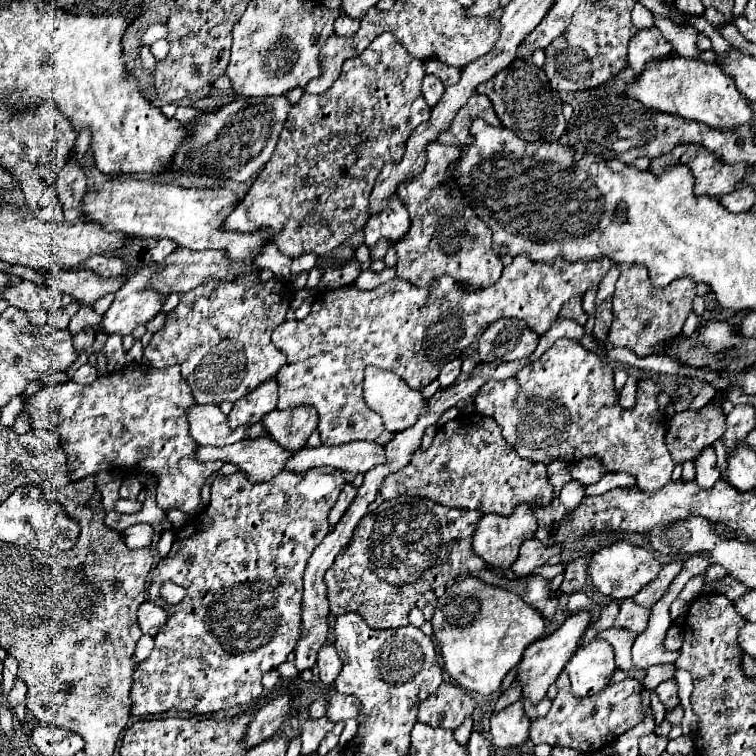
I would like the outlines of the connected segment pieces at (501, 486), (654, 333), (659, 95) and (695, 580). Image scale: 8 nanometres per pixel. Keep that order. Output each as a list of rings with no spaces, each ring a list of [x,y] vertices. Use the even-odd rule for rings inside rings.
[[[478,411],[460,413],[440,427],[432,445],[414,451],[412,461],[398,473],[386,477],[380,487],[384,499],[394,499],[398,495],[426,497],[446,507],[480,509],[506,517],[514,513],[514,505],[522,501],[534,507],[550,505],[554,497],[552,491],[546,465],[520,459],[514,447],[504,441],[500,425]]]
[[[630,265],[622,271],[614,291],[614,321],[610,327],[608,343],[614,347],[628,347],[638,357],[650,355],[654,345],[674,339],[692,311],[696,297],[696,283],[692,279],[674,279],[666,287],[654,287],[644,265]]]
[[[680,55],[652,59],[646,69],[632,79],[626,93],[650,109],[694,119],[714,129],[734,129],[738,125],[748,125],[752,119],[752,109],[736,89],[734,79],[724,75],[716,63],[704,63],[700,59],[686,59]]]
[[[696,575],[696,577],[692,577],[692,579],[686,583],[686,587],[680,591],[678,599],[690,603],[690,601],[694,601],[700,593],[702,593],[702,575]]]

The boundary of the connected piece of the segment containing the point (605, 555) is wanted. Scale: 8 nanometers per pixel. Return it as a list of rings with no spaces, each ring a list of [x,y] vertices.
[[[618,541],[614,545],[608,545],[600,551],[596,551],[592,555],[592,559],[588,561],[588,575],[592,585],[608,597],[614,599],[628,599],[634,597],[642,587],[646,587],[650,581],[654,581],[660,573],[662,565],[654,559],[654,555],[644,549],[644,547],[634,547],[626,541]]]

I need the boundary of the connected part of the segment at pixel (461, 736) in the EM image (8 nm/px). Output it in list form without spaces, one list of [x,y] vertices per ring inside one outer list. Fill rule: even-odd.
[[[468,717],[468,719],[454,731],[454,737],[456,737],[456,741],[458,741],[460,745],[466,745],[470,733],[472,733],[472,717]]]

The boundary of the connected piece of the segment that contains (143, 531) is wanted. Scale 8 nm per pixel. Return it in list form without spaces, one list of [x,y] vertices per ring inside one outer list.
[[[142,523],[142,525],[132,525],[124,531],[124,539],[126,539],[126,545],[130,549],[140,549],[140,547],[150,547],[152,543],[152,527]]]

